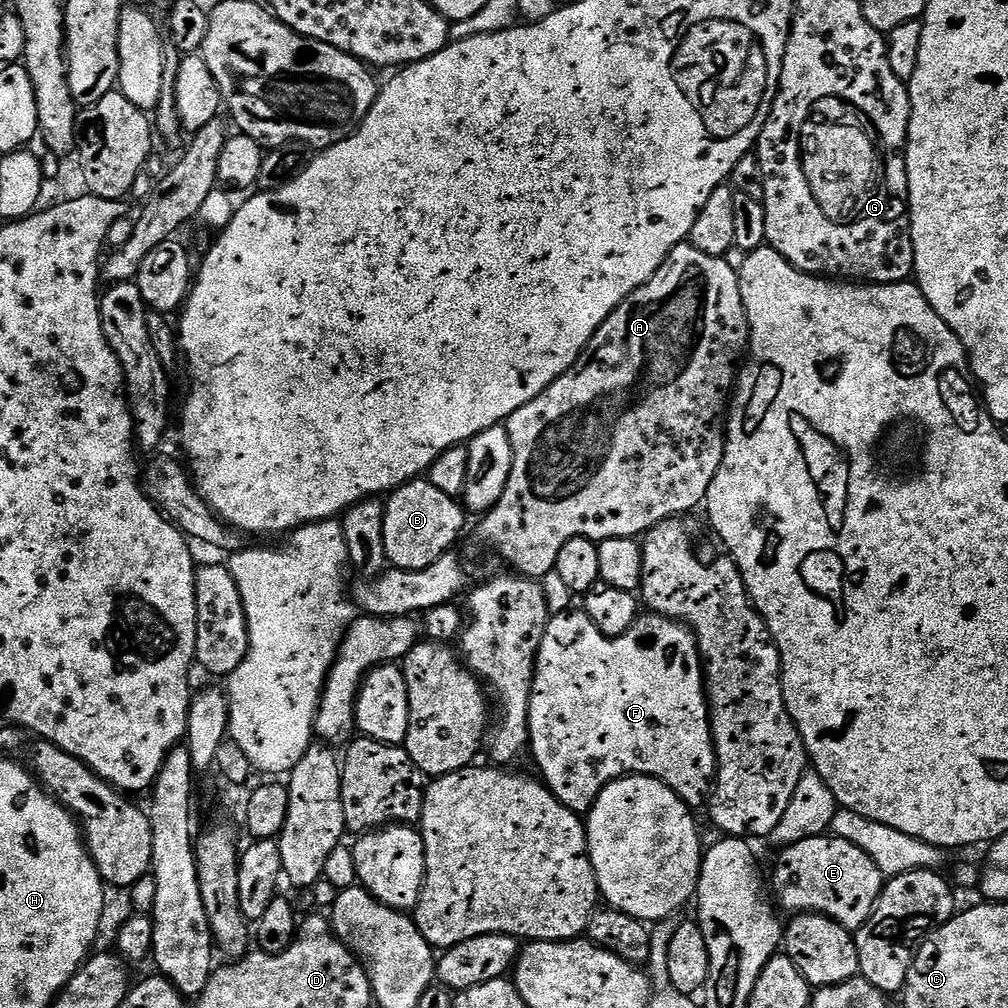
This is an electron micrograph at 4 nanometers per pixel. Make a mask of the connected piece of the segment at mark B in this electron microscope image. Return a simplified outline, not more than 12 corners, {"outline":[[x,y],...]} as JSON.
{"outline":[[431,479],[384,505],[389,565],[422,570],[453,551],[466,509]]}

